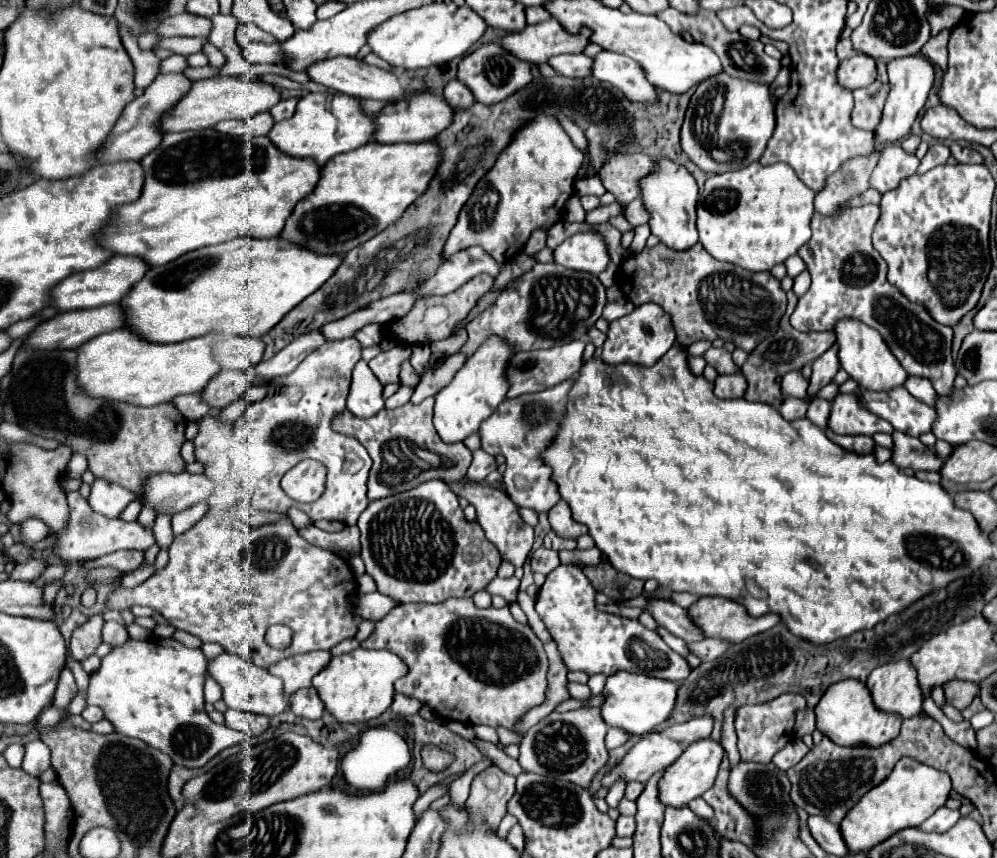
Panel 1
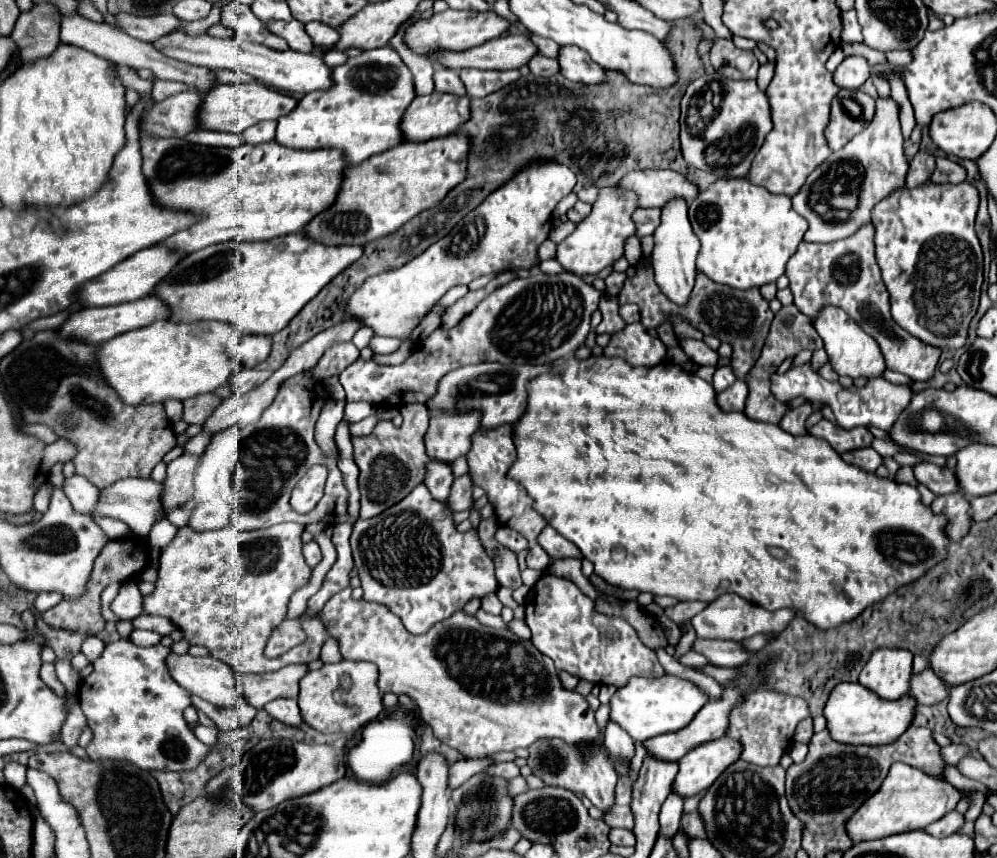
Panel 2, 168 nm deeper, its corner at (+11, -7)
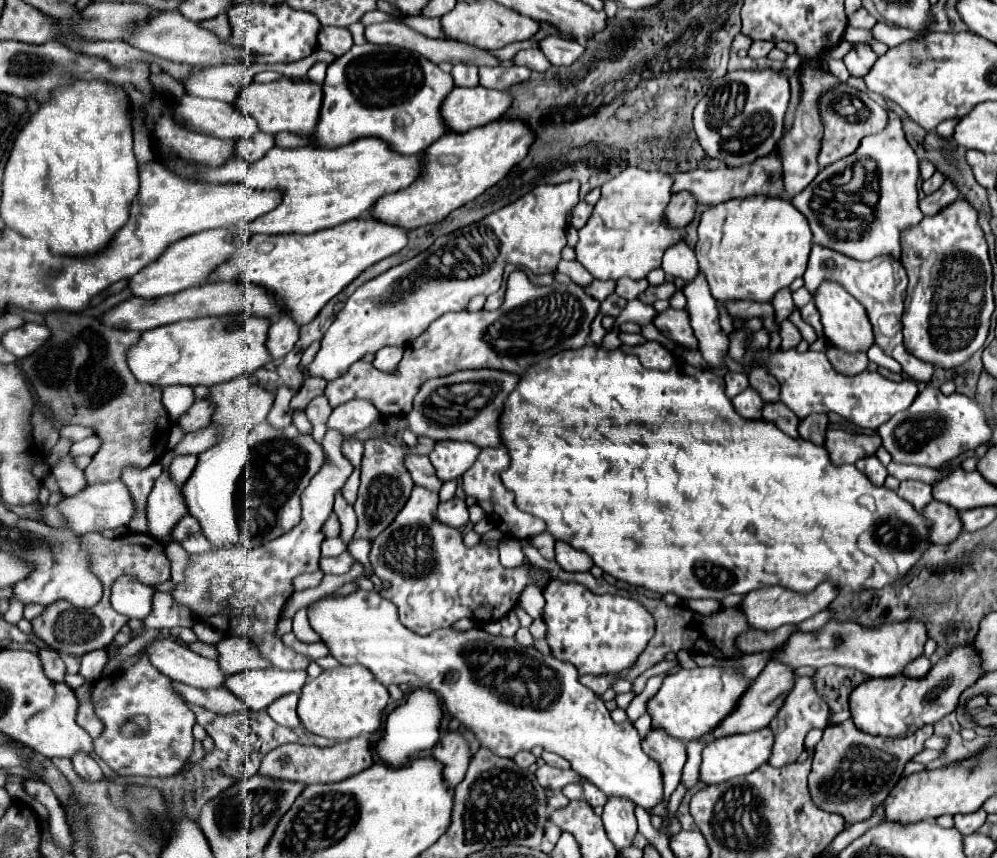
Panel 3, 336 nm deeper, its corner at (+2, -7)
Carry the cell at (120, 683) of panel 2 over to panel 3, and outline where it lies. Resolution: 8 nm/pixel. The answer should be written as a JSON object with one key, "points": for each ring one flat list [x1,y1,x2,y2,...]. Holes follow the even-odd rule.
{"points":[[140,653,138,661,124,673,94,681,92,703,96,717,104,725,102,735,94,739,94,753,118,775,176,775,194,753,192,725,196,723,196,715,184,697,174,691,172,679,160,673,146,653]]}

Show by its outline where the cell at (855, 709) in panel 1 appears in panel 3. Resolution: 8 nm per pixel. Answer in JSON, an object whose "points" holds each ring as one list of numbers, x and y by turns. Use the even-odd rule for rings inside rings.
{"points":[[954,647,944,659,940,659,924,679,910,677,886,677,868,679,850,693,850,715,854,725,868,735,880,737,904,737,914,735,920,727,940,721,944,715,956,709,958,697,964,687,972,685,980,675,980,665,972,647]]}

